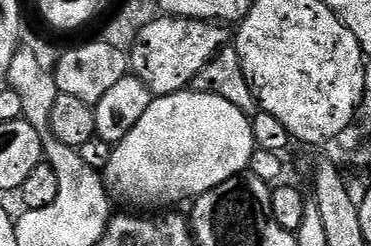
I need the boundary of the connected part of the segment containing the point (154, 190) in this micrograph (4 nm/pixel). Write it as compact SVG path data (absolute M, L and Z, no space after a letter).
M190 89L175 91L171 95L161 95L152 98L149 109L145 109L145 114L141 117L141 121L137 121L137 125L133 125L133 129L129 129L129 133L125 133L125 137L120 143L111 147L111 155L108 157L108 164L101 171L103 183L109 192L112 200L116 199L119 203L124 203L124 208L139 209L135 207L159 207L155 209L163 209L166 203L179 203L182 199L194 201L199 196L209 193L209 189L213 189L217 185L221 185L225 181L229 181L234 175L242 175L251 166L251 158L257 149L255 143L255 131L251 128L252 120L245 113L241 113L241 109L237 109L237 105L229 105L229 101L224 101L222 97L213 97L209 93L197 93Z

